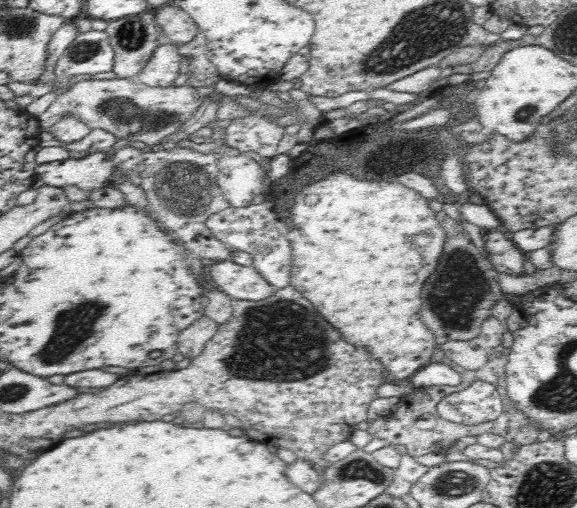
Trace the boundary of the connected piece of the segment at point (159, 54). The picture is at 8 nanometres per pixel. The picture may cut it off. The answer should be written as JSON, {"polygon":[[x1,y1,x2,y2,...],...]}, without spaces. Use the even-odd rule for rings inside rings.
{"polygon":[[162,41,145,60,135,80,153,88,172,86,174,79,179,77,181,59,175,44]]}

